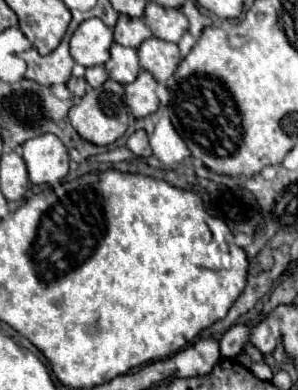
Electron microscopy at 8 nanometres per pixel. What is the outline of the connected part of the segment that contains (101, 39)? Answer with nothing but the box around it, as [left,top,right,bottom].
[69,19,113,67]

